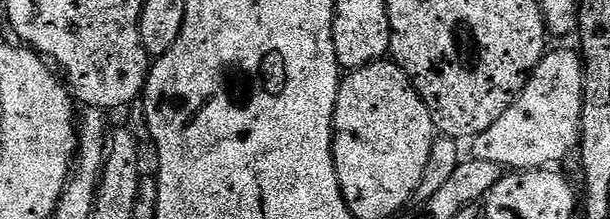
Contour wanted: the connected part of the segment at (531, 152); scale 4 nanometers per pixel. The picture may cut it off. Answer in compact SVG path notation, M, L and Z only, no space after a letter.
M548 52L535 72L527 79L527 86L516 97L515 101L501 115L501 119L493 122L487 130L474 138L474 156L480 162L492 161L495 165L504 165L507 171L543 171L555 167L571 152L580 148L582 131L582 107L584 102L585 65L578 56L562 57L559 53Z

